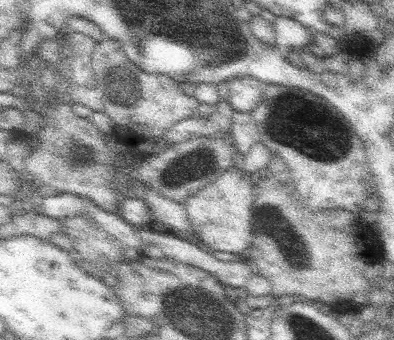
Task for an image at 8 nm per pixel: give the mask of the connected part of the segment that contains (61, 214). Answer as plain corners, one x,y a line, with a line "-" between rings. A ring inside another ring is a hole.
58,193
58,195
48,195
42,199
42,205
38,209
38,213
54,217
54,219
66,219
66,217
74,217
74,215
82,215
86,213
88,217
92,217
96,221
96,225
100,225
108,235
116,237
124,249
138,249
142,253
142,249
146,247
138,235
138,229
132,227
130,223
126,223
122,219
120,213
110,213
104,211
100,207
96,207
90,199
82,199
78,195
70,195
70,193

